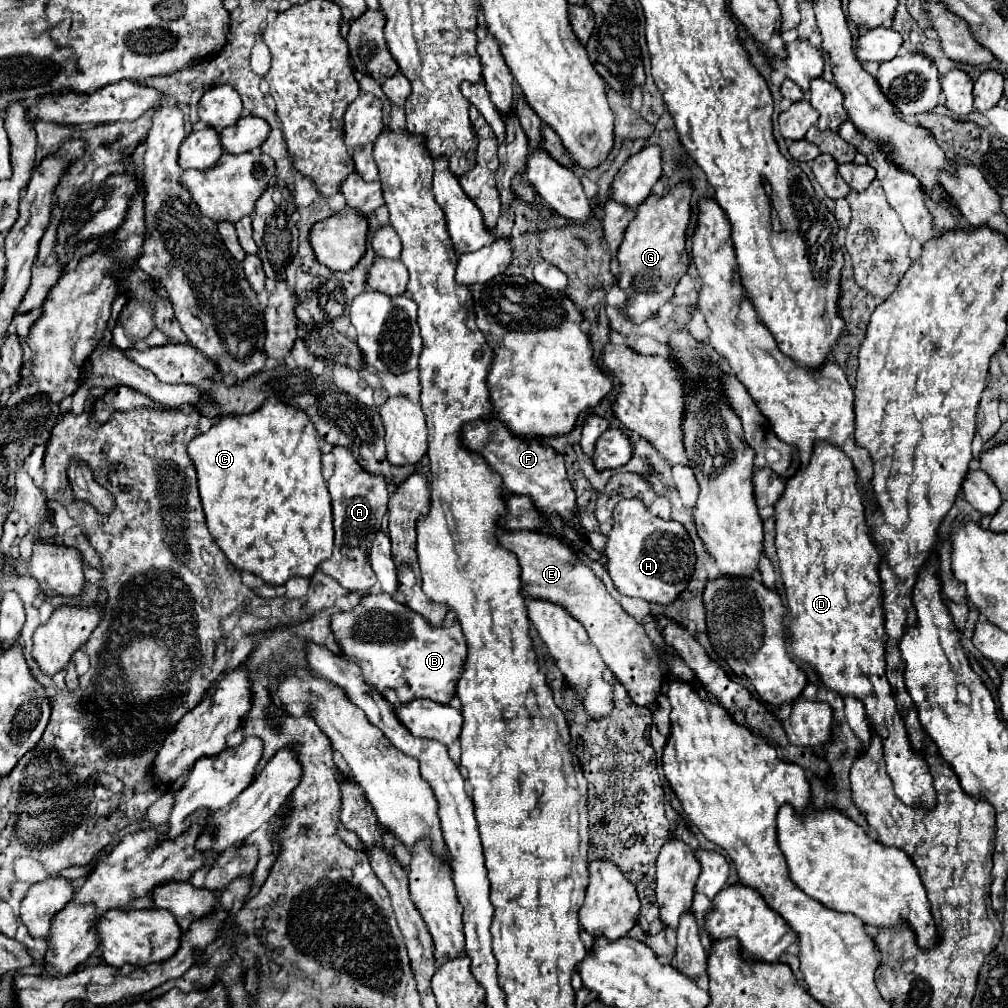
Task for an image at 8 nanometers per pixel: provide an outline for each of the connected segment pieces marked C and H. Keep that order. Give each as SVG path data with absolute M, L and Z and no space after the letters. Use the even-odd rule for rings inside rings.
M267 400L253 414L223 416L211 430L189 442L189 456L197 468L207 528L237 570L251 572L271 586L283 586L291 576L313 576L319 564L329 560L333 554L331 500L321 474L317 432L305 412Z
M621 500L615 506L613 528L607 534L603 554L607 556L607 572L619 594L657 604L673 602L687 588L695 566L693 542L687 530L679 522L649 514L641 500Z

